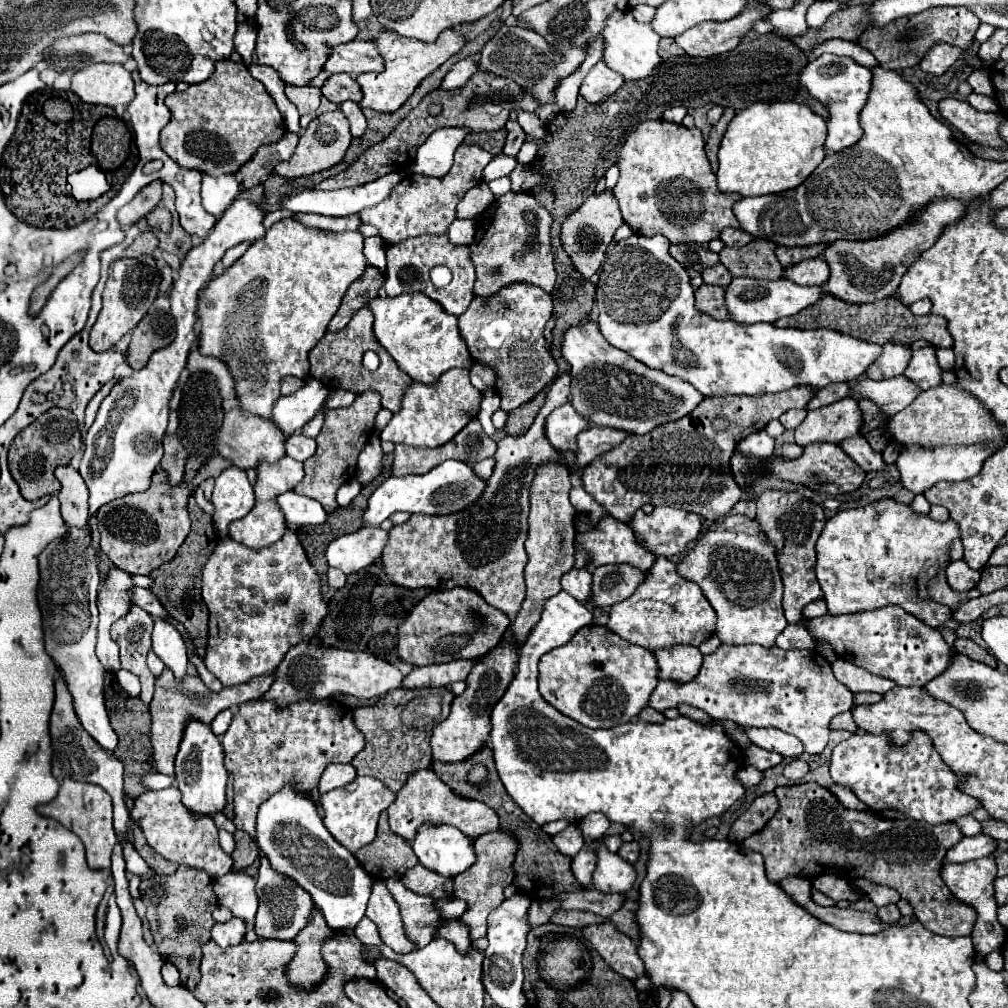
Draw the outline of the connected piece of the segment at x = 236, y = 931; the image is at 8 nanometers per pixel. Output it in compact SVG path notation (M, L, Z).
M232 918L230 922L216 924L212 928L212 940L220 948L230 948L230 946L236 946L236 944L242 942L244 932L246 932L246 924L242 920L238 920L238 918Z

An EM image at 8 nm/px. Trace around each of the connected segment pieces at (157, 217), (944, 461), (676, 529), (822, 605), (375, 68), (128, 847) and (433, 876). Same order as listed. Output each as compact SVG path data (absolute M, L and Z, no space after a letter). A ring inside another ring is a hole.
M158 206L158 208L154 208L148 216L148 224L150 224L150 228L158 228L158 230L162 230L162 232L166 232L166 230L170 230L170 224L172 224L172 214L170 214L170 210L168 208L164 208L164 206Z
M908 446L902 450L902 454L896 460L896 466L900 470L902 476L902 484L912 490L914 494L922 494L924 490L928 490L930 486L934 486L936 482L962 482L962 480L970 480L974 478L984 460L994 454L994 450L988 450L986 446L966 446L966 448L914 448Z
M656 506L650 514L646 514L644 510L636 510L632 514L628 526L642 540L642 544L646 546L648 552L652 552L654 556L664 556L664 558L682 556L700 538L702 528L704 528L702 518L698 514L670 508L670 506Z
M814 600L812 604L808 604L806 608L804 608L804 616L806 618L814 618L814 616L822 616L822 612L826 612L828 608L826 608L826 602L824 600Z
M352 40L332 48L332 54L328 56L324 70L328 70L330 74L346 72L352 76L358 76L362 72L380 72L382 58L372 42Z
M124 838L124 840L120 842L120 846L122 846L122 852L124 852L124 860L126 860L126 870L128 870L128 872L134 872L134 874L138 874L138 876L150 872L148 864L146 864L146 862L140 858L140 854L134 850L130 838Z
M416 864L414 868L410 868L400 880L414 894L432 896L432 898L444 898L452 894L452 880L424 868L422 864Z

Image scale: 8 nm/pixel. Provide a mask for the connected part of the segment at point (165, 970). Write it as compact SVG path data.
M165 962L161 968L161 974L164 982L168 986L174 987L181 983L180 974L177 968L170 962Z

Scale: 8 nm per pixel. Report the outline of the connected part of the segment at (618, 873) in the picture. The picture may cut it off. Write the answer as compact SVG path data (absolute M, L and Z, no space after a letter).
M600 844L598 864L592 878L592 886L605 894L628 892L634 886L636 870L632 864L626 864L618 854L612 854Z

